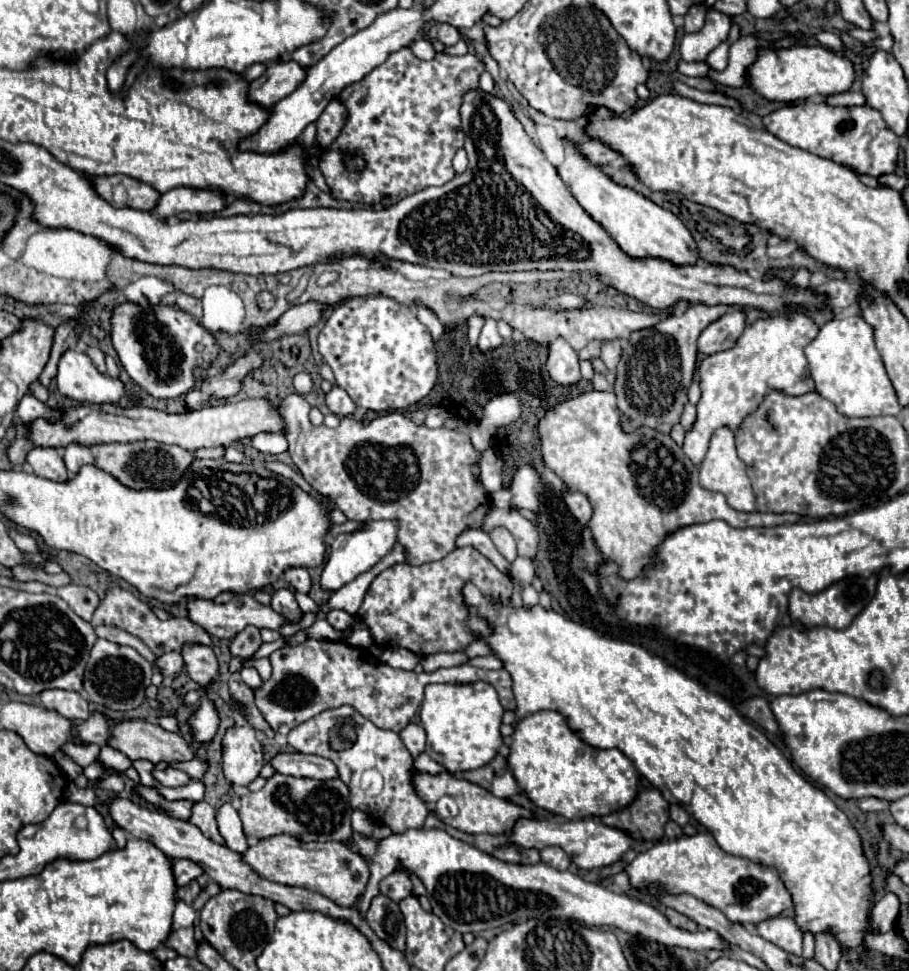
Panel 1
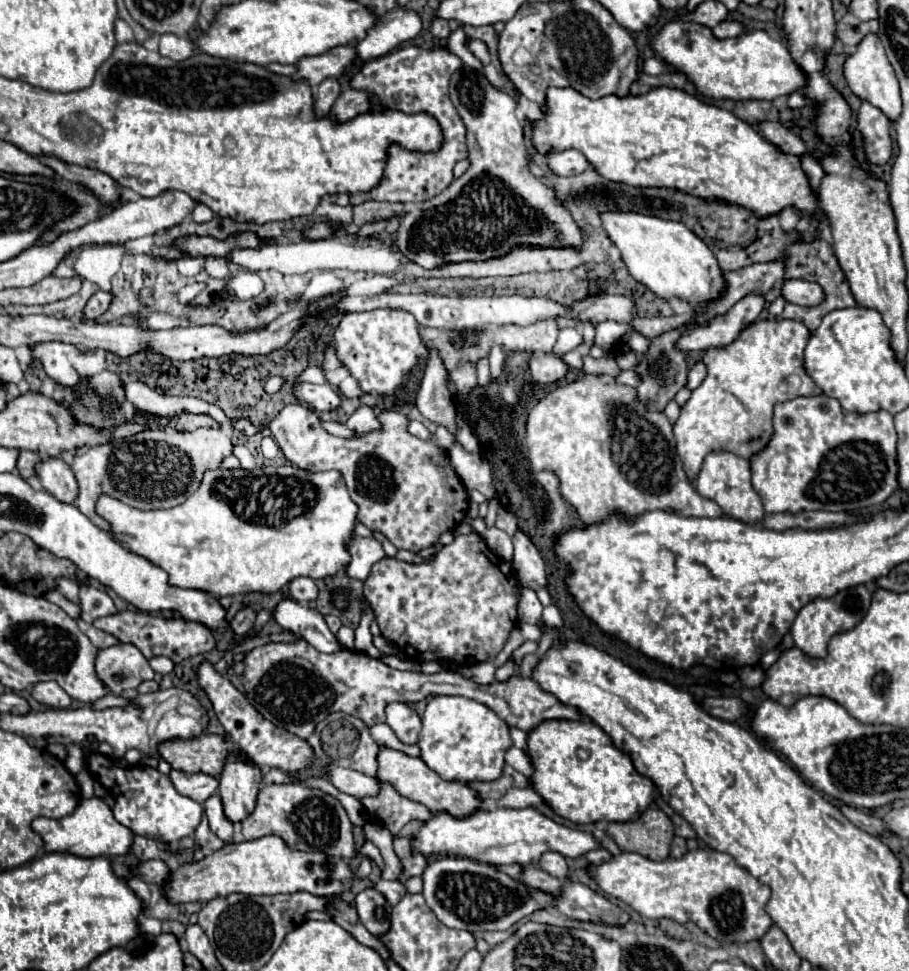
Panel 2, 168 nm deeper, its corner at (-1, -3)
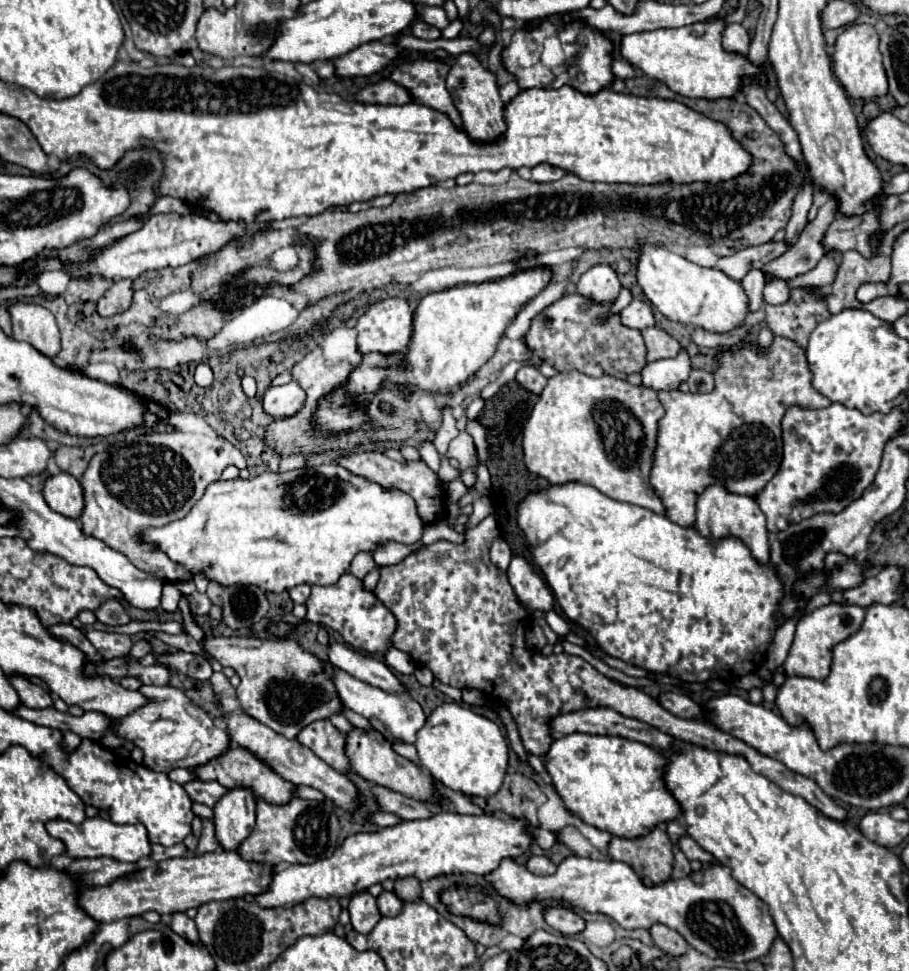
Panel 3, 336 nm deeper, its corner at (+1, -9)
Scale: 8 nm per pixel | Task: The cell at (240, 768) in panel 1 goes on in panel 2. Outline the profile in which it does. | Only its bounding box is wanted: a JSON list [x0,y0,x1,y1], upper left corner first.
[218,756,262,824]

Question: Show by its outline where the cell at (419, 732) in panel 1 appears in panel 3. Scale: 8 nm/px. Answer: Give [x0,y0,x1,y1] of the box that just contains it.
[334,670,426,744]

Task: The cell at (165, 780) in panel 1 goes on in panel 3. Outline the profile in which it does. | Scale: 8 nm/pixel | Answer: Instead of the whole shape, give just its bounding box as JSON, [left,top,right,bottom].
[184,780,226,806]

